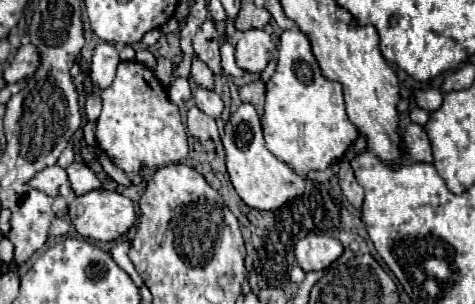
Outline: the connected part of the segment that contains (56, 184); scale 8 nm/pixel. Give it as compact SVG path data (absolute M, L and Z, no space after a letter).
M49 166L49 168L43 168L41 172L37 172L31 180L29 180L29 186L39 190L39 192L45 192L47 196L71 196L71 188L69 188L69 180L67 180L67 174L63 168L59 166Z

